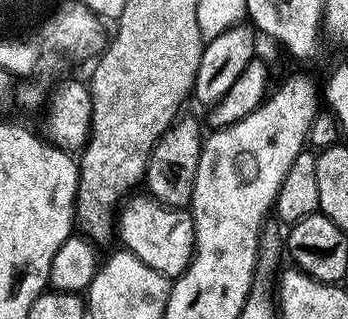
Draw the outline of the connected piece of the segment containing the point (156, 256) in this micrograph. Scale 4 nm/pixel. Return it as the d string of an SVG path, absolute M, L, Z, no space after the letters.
M131 195L117 209L117 239L122 239L120 244L123 249L130 251L136 258L140 258L141 262L146 263L152 270L159 271L166 277L176 278L180 273L186 271L191 258L194 257L194 223L192 218L189 211L164 208L162 203L154 199L153 196L141 195Z

